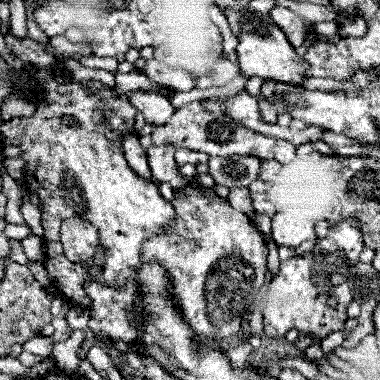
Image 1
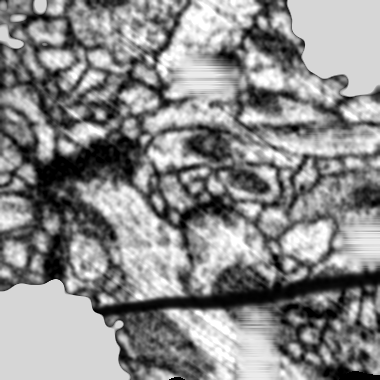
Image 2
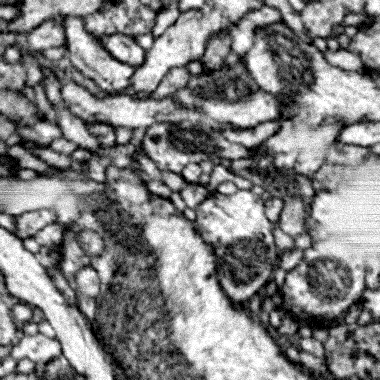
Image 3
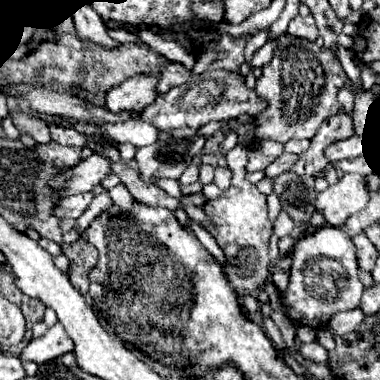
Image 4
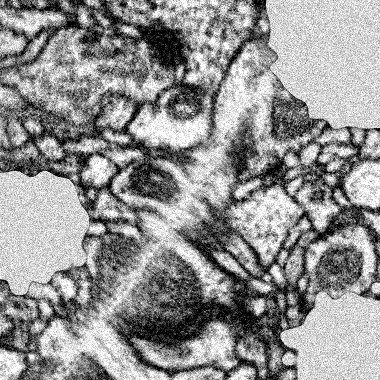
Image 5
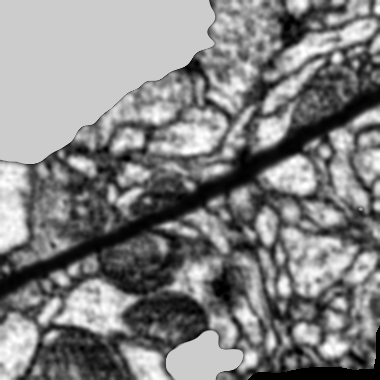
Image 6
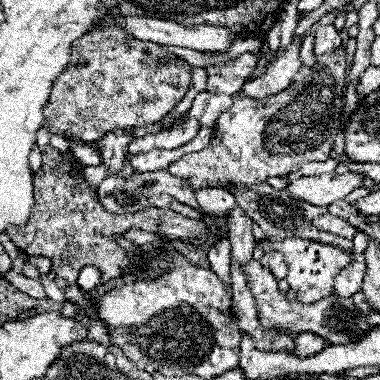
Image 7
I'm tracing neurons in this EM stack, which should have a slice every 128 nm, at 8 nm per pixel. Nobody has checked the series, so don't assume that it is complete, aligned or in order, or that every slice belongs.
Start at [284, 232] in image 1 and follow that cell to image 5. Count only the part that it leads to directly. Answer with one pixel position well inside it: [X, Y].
[370, 182]

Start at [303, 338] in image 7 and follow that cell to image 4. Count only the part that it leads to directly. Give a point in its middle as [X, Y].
[315, 352]

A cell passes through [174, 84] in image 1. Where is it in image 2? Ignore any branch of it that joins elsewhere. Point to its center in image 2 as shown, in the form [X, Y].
[147, 76]

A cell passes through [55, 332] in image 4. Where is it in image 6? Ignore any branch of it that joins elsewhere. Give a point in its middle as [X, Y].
[190, 313]

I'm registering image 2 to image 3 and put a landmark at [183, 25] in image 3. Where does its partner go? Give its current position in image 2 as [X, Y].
[188, 40]

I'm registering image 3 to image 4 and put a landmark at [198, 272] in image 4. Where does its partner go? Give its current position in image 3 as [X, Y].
[200, 270]

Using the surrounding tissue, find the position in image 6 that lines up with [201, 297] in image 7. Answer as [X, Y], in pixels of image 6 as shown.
[191, 276]

